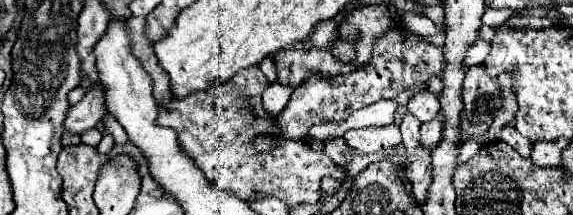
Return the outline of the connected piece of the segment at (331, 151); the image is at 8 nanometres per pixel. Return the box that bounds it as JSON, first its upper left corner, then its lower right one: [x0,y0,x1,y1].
[324,138,350,170]

